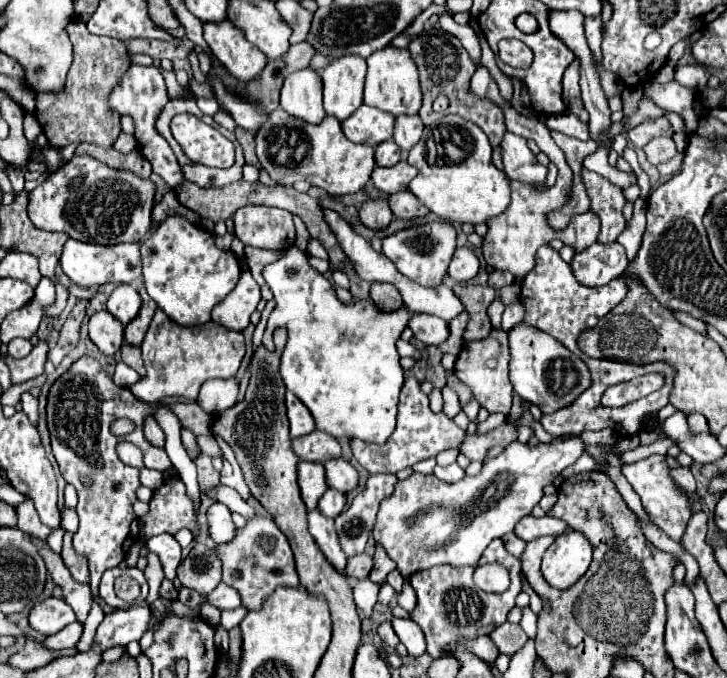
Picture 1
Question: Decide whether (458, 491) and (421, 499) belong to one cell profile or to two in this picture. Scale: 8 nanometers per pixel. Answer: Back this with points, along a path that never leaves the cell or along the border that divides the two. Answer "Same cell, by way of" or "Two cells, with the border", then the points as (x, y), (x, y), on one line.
Same cell, by way of (439, 495)

